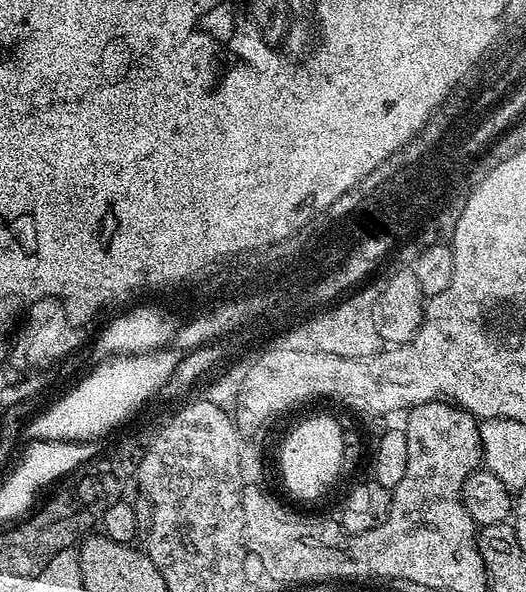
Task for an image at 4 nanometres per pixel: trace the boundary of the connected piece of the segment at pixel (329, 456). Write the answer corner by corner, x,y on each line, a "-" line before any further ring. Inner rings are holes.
315,414
312,418
300,417
286,432
285,439
287,442
277,447
277,454
283,458
283,466
277,470
278,477
300,496
300,503
307,504
321,497
338,480
339,473
344,473
345,429
327,414

